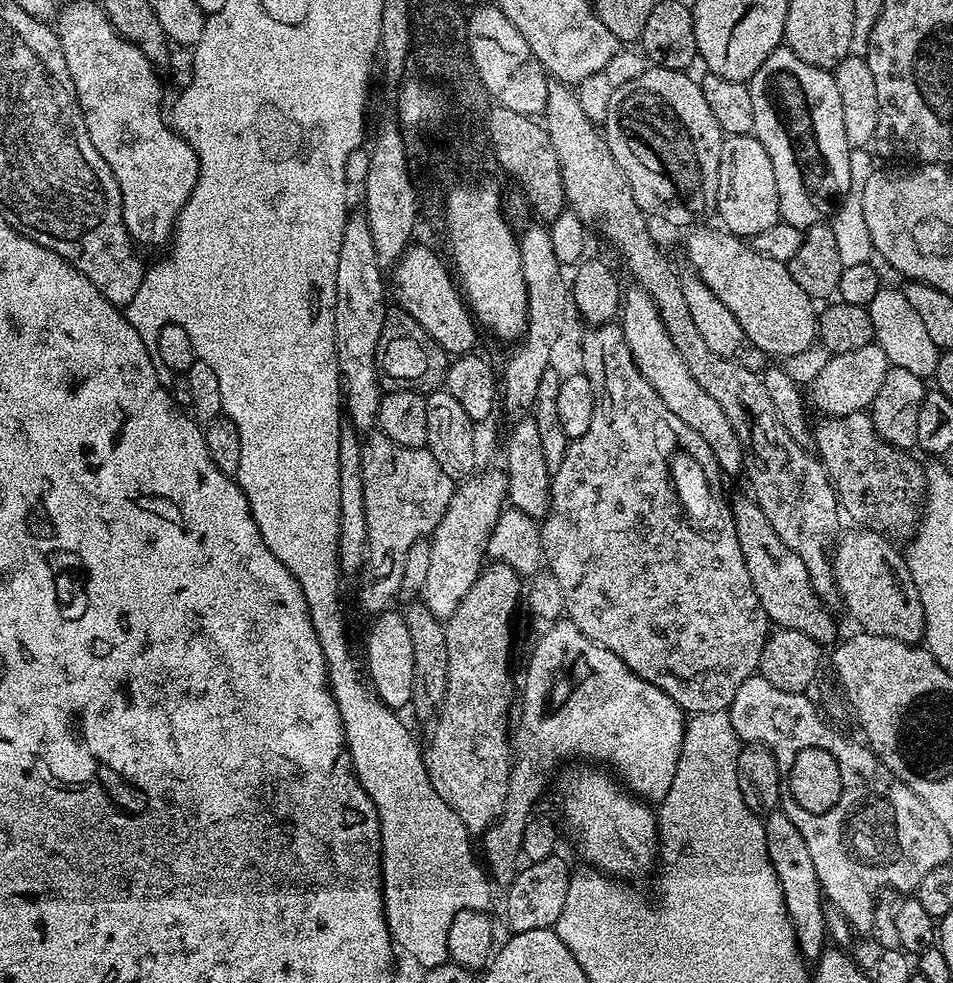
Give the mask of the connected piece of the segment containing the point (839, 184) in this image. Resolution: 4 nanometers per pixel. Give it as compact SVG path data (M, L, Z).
M781 46L758 66L747 85L754 106L752 132L766 146L774 165L783 223L801 230L825 223L833 215L837 201L853 189L850 145L846 126L842 126L842 101L835 75L827 68L802 62L798 54Z

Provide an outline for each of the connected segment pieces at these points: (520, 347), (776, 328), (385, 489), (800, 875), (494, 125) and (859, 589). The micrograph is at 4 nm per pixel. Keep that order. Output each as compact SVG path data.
M536 223L538 224L528 224L518 232L522 276L526 282L528 299L528 324L524 328L522 339L515 345L516 353L509 358L508 365L504 368L504 376L502 372L502 408L508 412L516 412L515 414L527 413L535 405L538 382L553 363L552 351L568 324L568 308L570 312L573 307L570 280L554 254L549 229L543 223Z
M727 230L720 232L696 232L688 240L688 260L692 263L691 271L700 277L700 280L738 318L744 331L744 339L749 345L758 347L769 357L779 356L785 358L799 354L802 350L815 345L818 340L818 308L811 296L794 282L787 264L778 262L774 258L762 255L752 249L751 243L745 242L741 237L732 235Z
M379 430L363 441L362 494L366 494L368 561L358 577L356 600L366 611L379 614L391 605L388 603L395 596L401 595L410 546L419 539L431 537L438 522L442 522L442 514L446 514L446 506L450 506L453 491L450 474L438 466L438 458L426 446L398 446L398 442Z
M782 810L768 813L763 817L763 821L766 850L774 866L774 874L782 886L786 910L790 914L796 931L796 941L800 944L800 952L805 958L819 957L820 953L825 951L828 935L824 921L826 897L820 890L818 870L814 870L810 850L806 847L806 838L802 838L798 826L794 826L794 822L790 822L790 818Z
M495 105L491 107L484 126L495 160L526 192L529 202L537 214L542 216L540 218L553 220L561 214L566 206L561 167L557 151L543 125L533 117L518 114L508 107Z
M860 526L853 529L839 537L831 553L839 599L844 599L849 614L863 631L894 638L903 644L919 645L924 639L924 611L918 586L910 578L905 553L901 549L899 552L887 535Z

